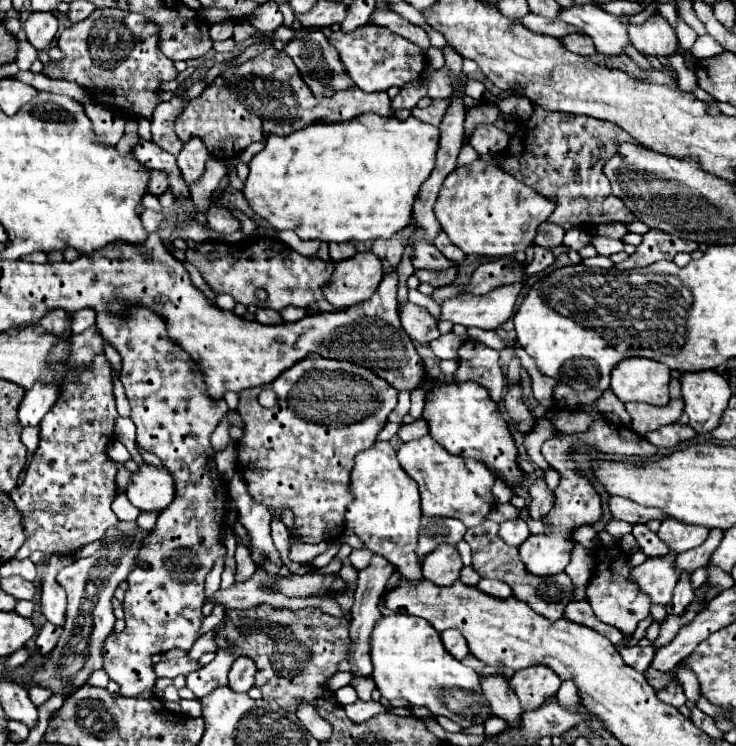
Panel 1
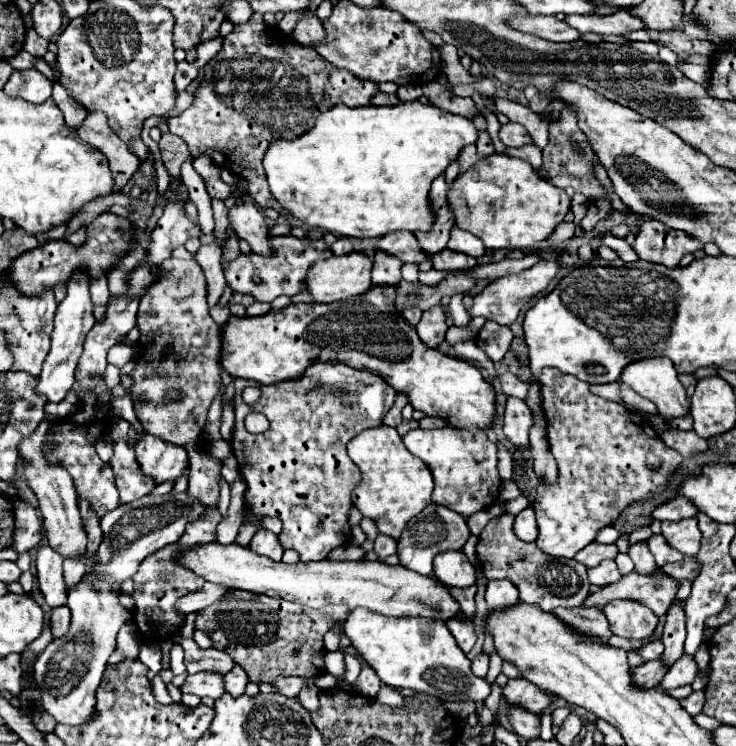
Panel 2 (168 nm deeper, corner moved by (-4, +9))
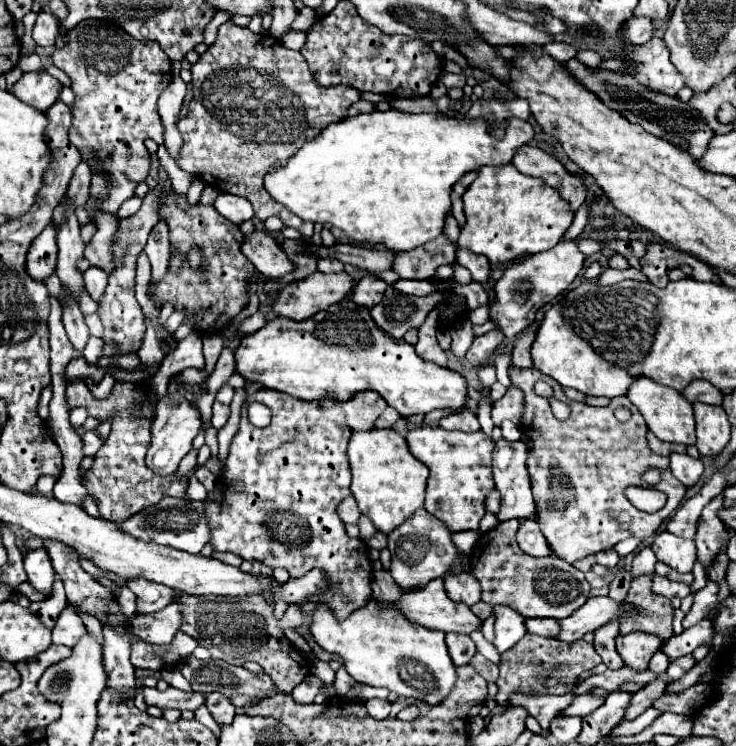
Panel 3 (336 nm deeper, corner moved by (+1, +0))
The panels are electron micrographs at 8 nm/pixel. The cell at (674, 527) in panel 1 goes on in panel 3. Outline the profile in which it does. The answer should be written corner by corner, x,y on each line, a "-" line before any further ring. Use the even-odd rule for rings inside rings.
662,531
656,535
652,549
660,561
670,565
676,571
692,571
692,565
696,563
696,547
694,541
676,537
668,531

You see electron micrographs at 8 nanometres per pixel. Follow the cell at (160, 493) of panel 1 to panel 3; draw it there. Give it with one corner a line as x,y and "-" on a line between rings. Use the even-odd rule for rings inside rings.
166,395
156,403
156,415
152,419
152,443
146,453
146,465
156,475
172,475
178,469
182,457
192,449
192,439
200,429
200,413
190,407
184,397

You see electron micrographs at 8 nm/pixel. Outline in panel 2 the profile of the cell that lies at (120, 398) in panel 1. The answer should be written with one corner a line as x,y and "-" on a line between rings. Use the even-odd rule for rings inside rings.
115,344
107,352
107,362
109,364
115,364
119,368
123,368
129,362
129,358
131,358
131,348
129,346
123,346
123,344

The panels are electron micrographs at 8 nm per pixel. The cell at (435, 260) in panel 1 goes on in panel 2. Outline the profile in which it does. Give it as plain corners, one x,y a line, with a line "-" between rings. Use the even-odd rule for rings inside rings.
391,232
389,236
383,236
375,240
373,250
381,250
389,256
397,256
401,262
423,262
425,256
419,250
417,238
411,232

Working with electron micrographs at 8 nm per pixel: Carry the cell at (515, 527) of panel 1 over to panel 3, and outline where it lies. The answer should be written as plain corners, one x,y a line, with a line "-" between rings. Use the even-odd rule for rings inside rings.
534,519
520,521
520,529
516,533
516,539
518,539
520,549
528,555
534,555
534,557
550,555
550,547
548,547
548,543
546,543
544,535
540,533
540,527

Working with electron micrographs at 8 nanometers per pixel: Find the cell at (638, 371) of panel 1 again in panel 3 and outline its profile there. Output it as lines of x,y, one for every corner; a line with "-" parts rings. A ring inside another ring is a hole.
636,377
628,387
626,397
638,407
638,411
646,419
648,429
658,439
670,441
670,443
682,443
682,445
692,445
696,441
692,405
676,389
668,389
666,385
656,385
650,377

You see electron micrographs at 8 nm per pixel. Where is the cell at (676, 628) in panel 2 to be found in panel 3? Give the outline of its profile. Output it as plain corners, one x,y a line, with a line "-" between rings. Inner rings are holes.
658,679
650,681
646,687
642,687
642,689
632,697
632,703
630,703
630,707
626,709
624,719
634,719
634,717
638,717
640,713
644,713
644,711
646,711
648,707
652,707
652,703
664,693
664,689
666,689
666,683
664,683
664,681
658,681

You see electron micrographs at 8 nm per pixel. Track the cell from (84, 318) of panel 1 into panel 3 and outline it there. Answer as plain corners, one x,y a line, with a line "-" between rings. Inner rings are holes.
90,267
84,273
84,281
86,281
86,291
94,301
100,301
100,297
104,295
104,289
108,285
108,275
98,269
98,267

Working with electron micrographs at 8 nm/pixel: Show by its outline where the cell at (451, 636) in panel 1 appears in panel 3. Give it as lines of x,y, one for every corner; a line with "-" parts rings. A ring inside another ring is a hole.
448,633
446,645
448,645
454,665
466,665
472,659
472,655
476,653
476,645
472,643
472,639
462,633

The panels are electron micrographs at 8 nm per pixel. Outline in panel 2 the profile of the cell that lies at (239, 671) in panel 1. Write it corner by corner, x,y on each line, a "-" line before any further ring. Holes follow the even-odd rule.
235,666
233,672
229,672
223,678
223,682
225,682
225,692
231,694
233,698
237,698
237,696
241,696
245,692
245,686
247,686
249,678
247,678
247,674
245,674
245,670
241,666

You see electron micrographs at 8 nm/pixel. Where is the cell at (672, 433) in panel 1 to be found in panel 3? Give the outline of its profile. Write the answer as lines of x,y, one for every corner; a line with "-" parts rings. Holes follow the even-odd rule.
674,451
674,453
670,453
670,471
686,487
692,487
692,485
696,485
698,477
702,475
704,463
700,457
696,459
696,457
690,457
688,453
676,453

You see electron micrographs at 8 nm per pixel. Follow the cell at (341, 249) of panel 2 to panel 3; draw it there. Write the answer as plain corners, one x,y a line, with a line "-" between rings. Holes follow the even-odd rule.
322,257
322,259
318,259
318,271
322,271
322,273
342,273
344,263
336,261
334,257

